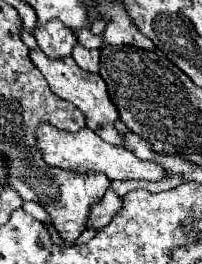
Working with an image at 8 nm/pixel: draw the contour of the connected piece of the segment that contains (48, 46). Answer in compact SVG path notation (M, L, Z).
M53 20L49 24L35 24L33 36L39 44L39 48L49 56L49 58L65 58L71 54L73 46L77 44L77 38L65 24L59 20Z

